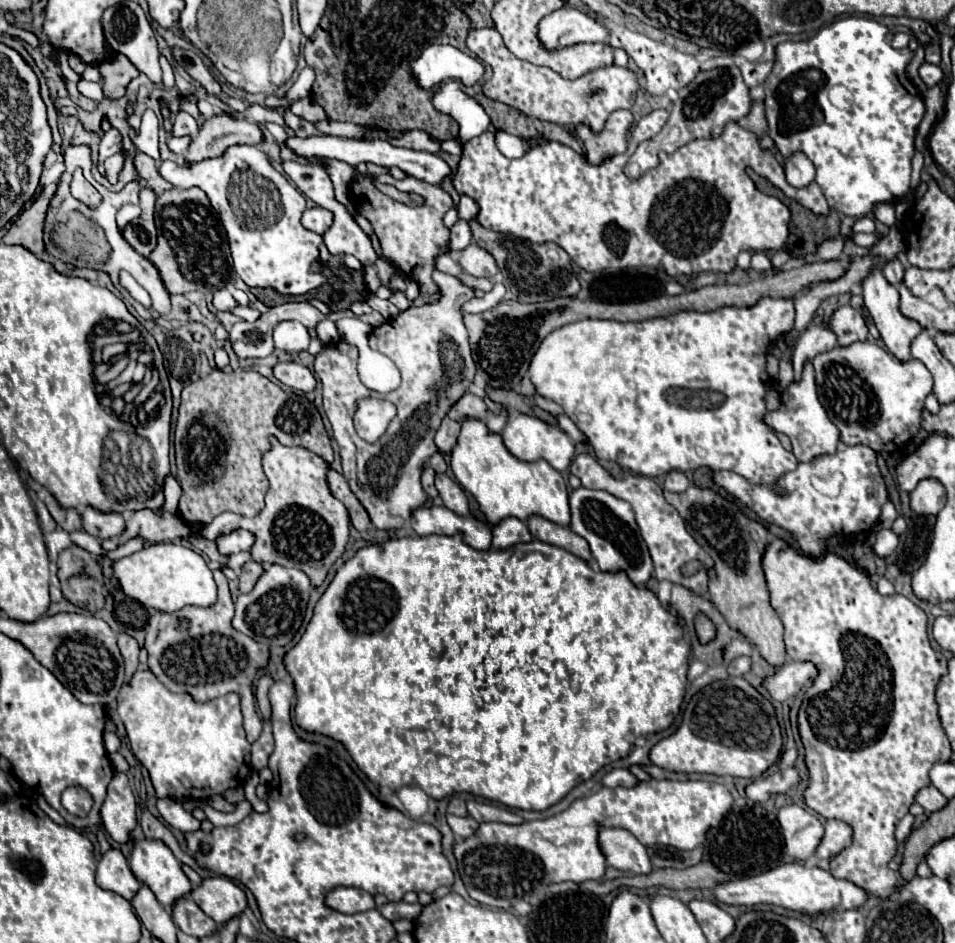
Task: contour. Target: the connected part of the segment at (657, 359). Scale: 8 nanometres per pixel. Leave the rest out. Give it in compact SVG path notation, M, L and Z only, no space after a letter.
M763 296L761 300L757 300L757 304L753 306L745 306L745 308L737 308L737 306L723 306L719 310L713 312L695 312L695 310L683 310L677 314L671 314L669 318L651 318L651 320L643 320L643 322L617 322L617 320L595 320L595 318L587 318L587 320L579 320L567 326L561 326L557 330L553 330L539 346L539 350L535 352L531 364L529 364L529 376L531 382L535 384L537 392L545 398L555 400L557 404L563 406L565 414L575 422L575 426L587 436L589 444L595 450L595 456L599 460L611 460L617 462L621 468L629 468L635 474L641 476L661 476L667 474L671 470L695 470L695 468L711 468L713 472L717 470L731 470L737 472L739 476L743 476L745 480L749 480L751 484L773 484L777 482L781 476L785 476L785 472L791 472L793 468L797 468L797 458L787 452L779 438L773 434L773 430L763 424L763 414L765 410L765 346L771 348L771 344L775 344L781 334L789 332L793 328L793 320L795 320L795 310L793 310L793 298L773 298L773 296Z

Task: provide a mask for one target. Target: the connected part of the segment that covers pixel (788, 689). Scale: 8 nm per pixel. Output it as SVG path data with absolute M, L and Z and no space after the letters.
M791 662L781 666L779 670L775 670L773 674L769 674L763 680L763 688L769 692L769 696L773 700L787 700L791 696L795 696L801 686L809 680L813 680L817 674L815 666L809 662Z

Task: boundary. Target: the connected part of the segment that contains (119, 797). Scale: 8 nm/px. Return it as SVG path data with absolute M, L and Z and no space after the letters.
M115 774L107 788L107 798L101 806L101 820L105 830L115 842L127 842L131 830L135 828L137 802L131 792L129 780L125 774Z

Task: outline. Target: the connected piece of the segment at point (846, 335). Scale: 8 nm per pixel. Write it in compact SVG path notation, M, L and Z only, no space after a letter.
M841 306L833 314L829 326L835 330L837 340L839 340L839 346L849 346L851 342L857 342L857 340L865 340L867 338L865 320L859 314L859 310L855 310L853 306Z

